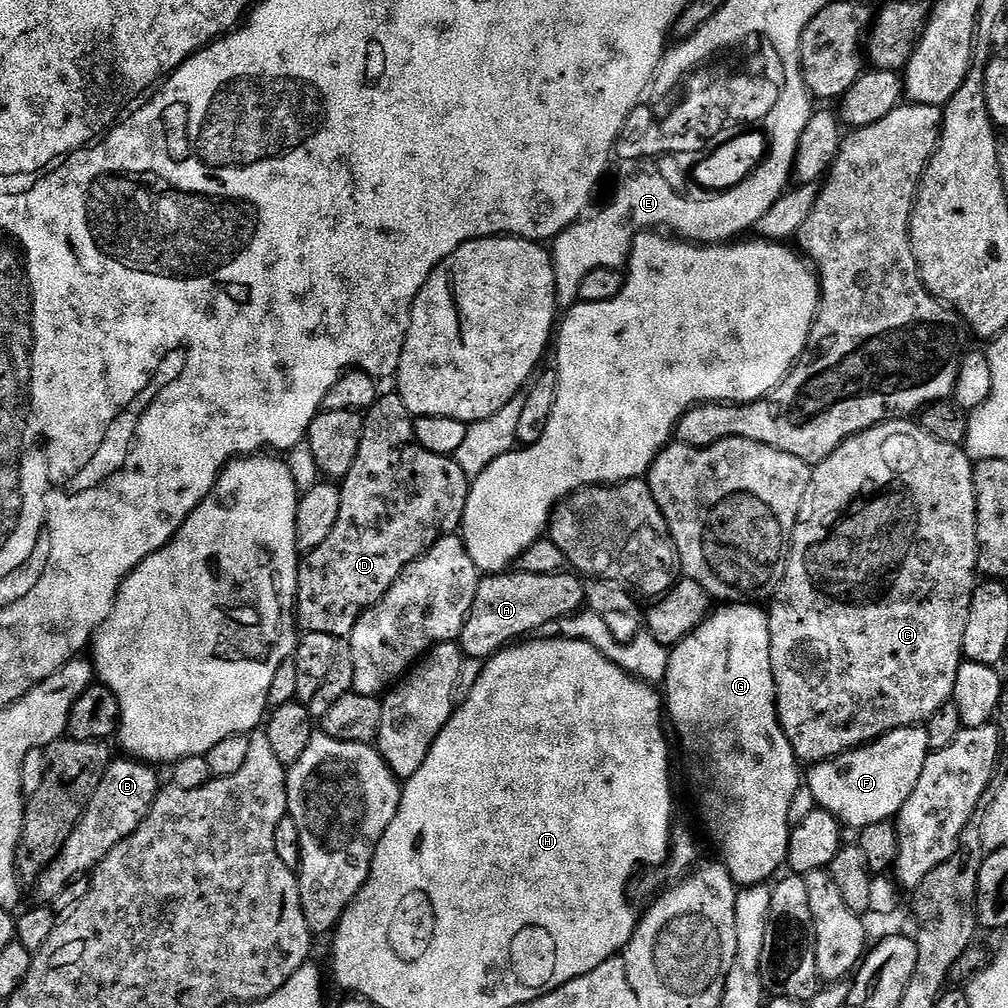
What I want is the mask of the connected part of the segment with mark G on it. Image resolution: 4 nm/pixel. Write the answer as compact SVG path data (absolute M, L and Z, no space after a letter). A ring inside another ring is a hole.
M725 603L717 608L720 609L717 612L715 609L681 644L675 645L669 651L668 669L662 681L662 696L666 701L667 719L676 727L676 736L680 739L685 754L688 755L688 761L684 764L685 770L688 771L688 780L692 784L697 784L692 796L696 799L697 806L700 807L700 820L704 823L709 838L716 843L716 848L720 851L721 856L719 859L722 861L724 869L731 874L732 881L738 886L751 886L771 881L777 875L775 872L779 868L785 867L788 859L790 802L794 798L794 794L802 787L802 768L782 730L776 713L776 687L770 666L770 630L768 629L767 611L756 604Z

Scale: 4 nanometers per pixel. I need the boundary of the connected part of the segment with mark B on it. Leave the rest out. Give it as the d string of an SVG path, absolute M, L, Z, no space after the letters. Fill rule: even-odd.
M113 759L106 774L102 774L102 782L98 790L94 790L94 798L90 798L78 826L74 826L74 834L66 838L58 858L54 858L40 879L35 881L37 901L55 902L71 888L74 881L87 877L95 870L102 858L106 858L106 854L118 846L118 842L130 838L130 834L142 826L146 814L150 814L162 787L160 776L156 773L159 771L142 760L123 759Z

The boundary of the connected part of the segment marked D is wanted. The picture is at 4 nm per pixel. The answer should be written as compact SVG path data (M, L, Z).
M399 394L391 395L377 395L374 406L363 413L364 429L362 430L362 442L358 446L358 458L354 458L354 466L350 466L350 474L346 474L339 485L342 506L338 510L338 522L334 522L334 530L330 530L330 534L326 534L326 542L322 542L322 546L318 546L312 552L307 553L300 561L298 590L296 591L296 623L301 633L330 634L337 638L351 636L361 614L367 608L373 608L383 598L386 590L390 590L390 586L394 586L394 582L402 574L406 565L417 560L422 554L429 552L440 541L440 537L450 536L461 531L470 478L462 470L462 466L458 466L458 462L453 457L430 454L430 450L423 448L416 437L416 426L412 413L406 410Z

